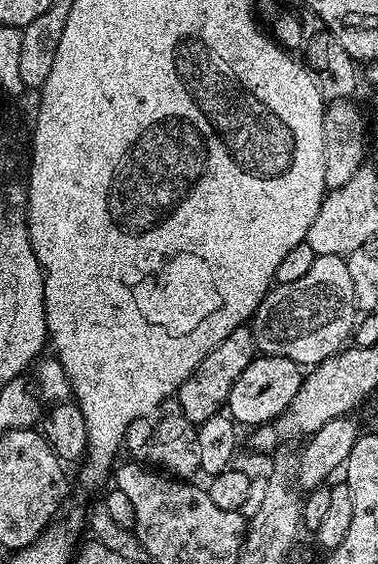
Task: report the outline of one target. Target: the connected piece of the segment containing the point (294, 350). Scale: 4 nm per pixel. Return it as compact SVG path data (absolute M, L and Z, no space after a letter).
M315 256L312 267L297 282L271 287L258 309L254 311L248 327L254 335L255 349L261 355L279 356L303 366L313 366L324 362L330 356L337 356L342 351L354 330L354 312L356 313L356 305L352 290L352 274L348 274L346 257Z

